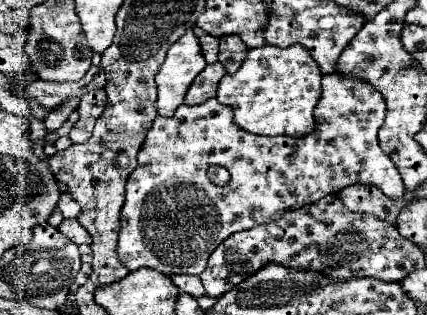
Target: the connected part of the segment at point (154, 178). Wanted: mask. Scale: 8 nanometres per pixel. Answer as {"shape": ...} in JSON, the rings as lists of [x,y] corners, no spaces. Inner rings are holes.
{"shape":[[[332,72],[332,74],[324,74],[322,76],[322,98],[320,98],[320,102],[316,106],[316,118],[318,118],[316,130],[310,132],[308,136],[296,136],[296,140],[292,140],[292,136],[256,136],[252,132],[244,132],[242,128],[236,128],[236,124],[232,124],[232,108],[220,104],[216,98],[210,98],[204,104],[198,104],[198,106],[182,104],[180,108],[176,108],[174,116],[170,116],[170,118],[156,116],[156,120],[154,120],[152,128],[148,130],[148,136],[146,136],[140,152],[138,152],[138,166],[136,166],[136,170],[126,180],[126,200],[124,200],[124,206],[122,206],[122,212],[120,212],[120,236],[118,236],[118,256],[120,256],[120,262],[124,262],[124,268],[128,268],[128,270],[152,268],[152,270],[158,270],[158,272],[162,272],[166,276],[172,276],[174,272],[176,274],[194,274],[194,276],[198,276],[198,274],[204,272],[204,268],[208,264],[208,258],[218,248],[218,244],[224,242],[234,232],[248,230],[248,228],[254,228],[258,224],[266,224],[266,222],[272,222],[272,220],[280,220],[284,212],[300,208],[300,206],[306,206],[306,204],[314,204],[322,196],[338,194],[346,186],[352,186],[352,184],[374,184],[388,198],[392,198],[392,200],[402,198],[404,196],[402,178],[400,178],[398,170],[394,168],[392,160],[378,146],[378,130],[380,130],[380,126],[384,122],[384,112],[386,112],[386,104],[382,100],[380,92],[376,92],[376,88],[370,88],[368,82],[352,80],[352,76],[340,76],[340,72]],[[210,164],[224,166],[230,172],[230,182],[224,184],[224,186],[214,186],[208,180],[208,176],[206,176],[206,168]]]}

